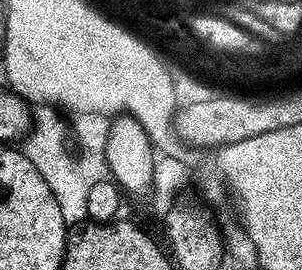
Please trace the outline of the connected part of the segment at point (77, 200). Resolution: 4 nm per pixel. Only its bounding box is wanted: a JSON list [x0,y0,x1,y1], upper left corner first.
[19,103,110,226]

